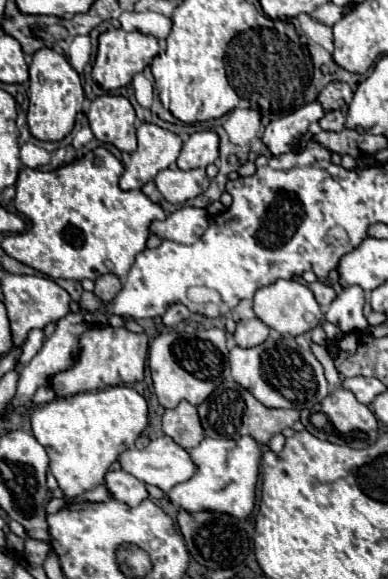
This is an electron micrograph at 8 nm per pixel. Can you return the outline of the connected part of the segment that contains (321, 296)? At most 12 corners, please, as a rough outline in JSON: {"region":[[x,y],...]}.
{"region":[[319,281],[306,283],[325,313],[336,291]]}

